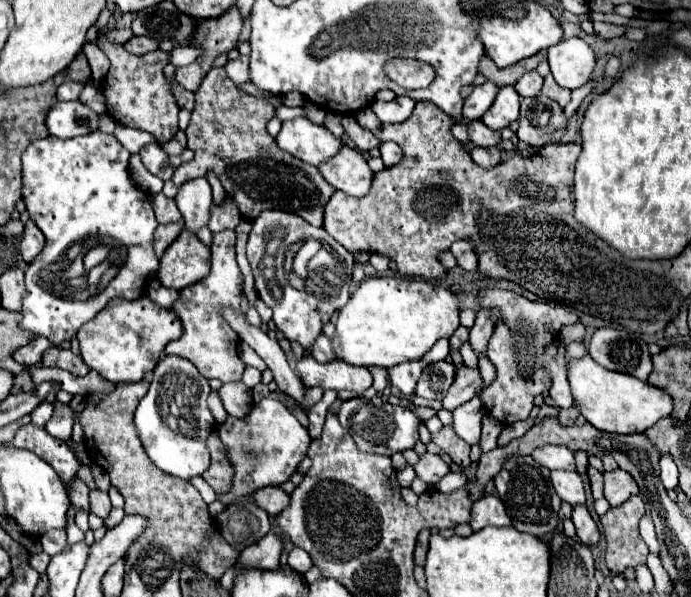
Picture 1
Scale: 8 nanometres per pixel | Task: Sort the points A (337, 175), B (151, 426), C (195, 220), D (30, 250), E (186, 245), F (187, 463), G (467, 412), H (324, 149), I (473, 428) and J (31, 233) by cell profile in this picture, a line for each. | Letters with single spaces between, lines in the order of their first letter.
A
B F
C
D J
E
G I
H

